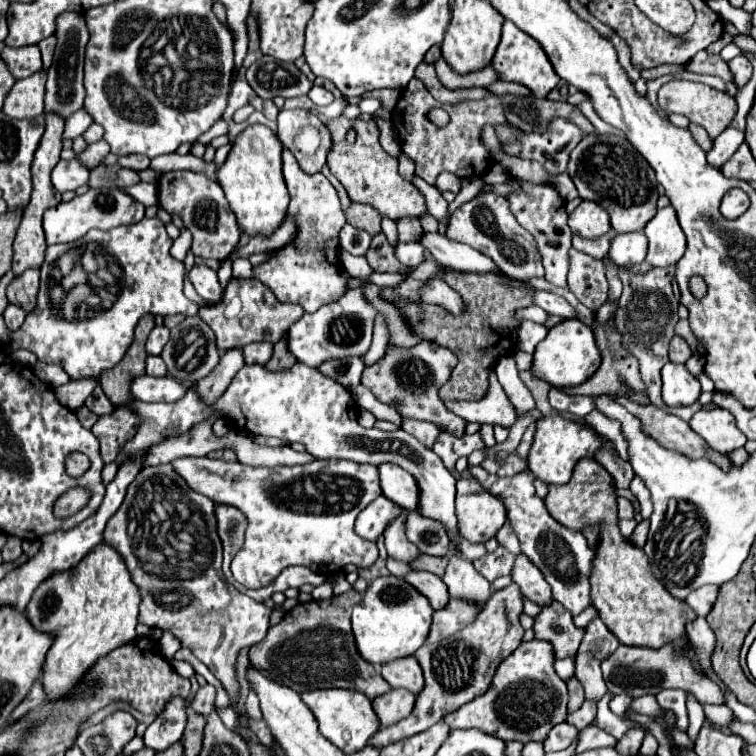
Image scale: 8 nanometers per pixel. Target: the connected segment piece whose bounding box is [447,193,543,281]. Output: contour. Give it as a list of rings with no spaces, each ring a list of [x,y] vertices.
[[[479,193],[465,205],[453,211],[451,223],[447,229],[447,237],[455,239],[459,243],[467,243],[469,247],[475,247],[477,251],[483,251],[487,257],[491,257],[497,267],[509,275],[511,279],[529,281],[531,277],[543,275],[541,255],[535,247],[535,239],[529,231],[525,231],[513,213],[509,211],[509,203],[505,197],[495,193]]]

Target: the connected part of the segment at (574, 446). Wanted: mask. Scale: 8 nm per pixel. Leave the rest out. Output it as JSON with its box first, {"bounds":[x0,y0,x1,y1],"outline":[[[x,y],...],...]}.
{"bounds":[527,417,601,485],"outline":[[[543,417],[537,421],[537,431],[535,431],[533,445],[529,449],[527,465],[529,471],[545,485],[565,485],[571,479],[571,471],[575,463],[581,457],[593,457],[593,453],[599,447],[601,443],[597,439],[597,433],[591,427],[583,427],[563,417]]]}

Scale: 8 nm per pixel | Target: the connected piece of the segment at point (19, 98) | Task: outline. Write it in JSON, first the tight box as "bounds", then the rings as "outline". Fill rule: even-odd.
{"bounds":[3,71,45,119],"outline":[[[39,71],[27,79],[15,81],[9,91],[3,113],[15,119],[35,119],[43,115],[43,99],[45,99],[45,71]]]}

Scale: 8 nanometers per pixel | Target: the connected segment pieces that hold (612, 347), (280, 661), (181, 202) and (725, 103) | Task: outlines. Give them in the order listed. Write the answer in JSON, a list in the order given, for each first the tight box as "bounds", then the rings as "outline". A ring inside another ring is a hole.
[{"bounds":[565,323,645,397],"outline":[[[593,323],[593,333],[597,339],[597,347],[603,355],[603,361],[595,371],[595,375],[591,375],[591,379],[565,391],[571,395],[589,395],[589,397],[597,397],[603,393],[623,395],[623,387],[619,385],[619,375],[635,391],[645,391],[645,385],[637,369],[637,359],[621,347],[621,335],[617,333],[617,329],[611,327],[609,323],[605,325]]]},{"bounds":[249,591,391,699],"outline":[[[349,591],[323,601],[299,603],[293,607],[279,625],[273,625],[265,639],[251,645],[249,661],[265,677],[275,679],[295,691],[311,691],[325,687],[343,687],[363,691],[369,699],[383,695],[391,685],[375,671],[373,663],[367,663],[353,639],[351,631],[351,607],[361,601],[361,593]]]},{"bounds":[157,171,239,261],"outline":[[[169,171],[163,173],[157,181],[157,189],[159,189],[159,205],[169,213],[169,215],[179,215],[183,219],[183,225],[187,231],[191,231],[193,235],[193,245],[191,251],[197,257],[203,259],[217,259],[223,261],[229,257],[229,253],[235,249],[237,241],[239,241],[239,225],[237,219],[233,215],[233,211],[229,209],[229,203],[223,195],[223,189],[219,183],[215,183],[213,179],[199,175],[199,173],[191,173],[191,171]]]},{"bounds":[659,79,737,139],"outline":[[[673,79],[669,83],[665,83],[661,89],[659,89],[659,107],[671,115],[671,113],[679,113],[679,115],[685,115],[691,123],[697,123],[701,125],[711,139],[715,139],[721,131],[725,131],[737,111],[737,103],[735,99],[725,93],[725,91],[717,91],[705,83],[693,83],[693,81],[679,81],[679,79]]]}]

